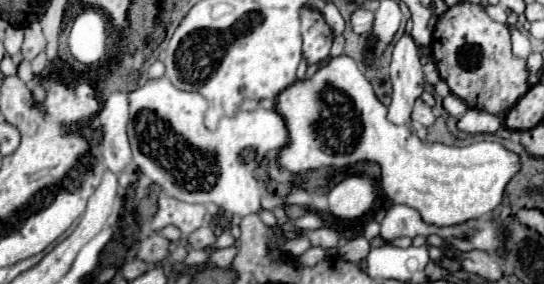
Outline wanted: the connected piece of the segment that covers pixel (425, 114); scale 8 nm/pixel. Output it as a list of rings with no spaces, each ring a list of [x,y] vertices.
[[[417,100],[415,102],[415,108],[413,108],[413,114],[411,114],[411,120],[413,122],[419,122],[423,126],[431,126],[435,122],[435,112],[433,108],[429,108],[425,102]]]

